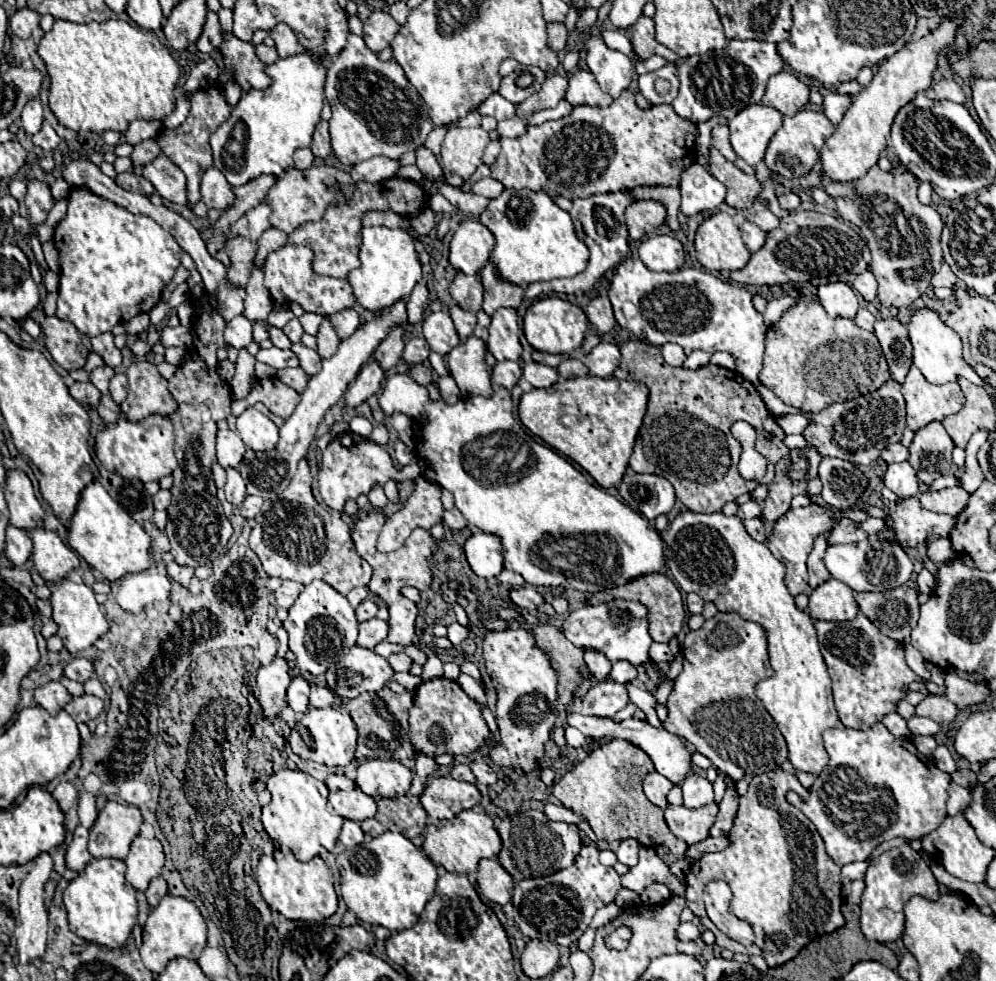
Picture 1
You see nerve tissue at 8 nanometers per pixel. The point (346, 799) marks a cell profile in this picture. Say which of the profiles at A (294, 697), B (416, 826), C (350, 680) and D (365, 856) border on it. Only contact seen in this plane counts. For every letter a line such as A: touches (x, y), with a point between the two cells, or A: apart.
A: apart
B: touches (375, 813)
C: apart
D: apart

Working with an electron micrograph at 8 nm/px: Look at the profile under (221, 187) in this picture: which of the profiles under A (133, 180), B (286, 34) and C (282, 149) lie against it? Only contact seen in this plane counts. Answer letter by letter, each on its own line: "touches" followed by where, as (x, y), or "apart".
A: apart
B: apart
C: touches (223, 174)

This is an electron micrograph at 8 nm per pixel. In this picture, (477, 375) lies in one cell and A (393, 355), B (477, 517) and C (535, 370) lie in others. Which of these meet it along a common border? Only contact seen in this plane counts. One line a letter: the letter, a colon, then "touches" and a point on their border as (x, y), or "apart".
A: apart
B: touches (480, 395)
C: apart

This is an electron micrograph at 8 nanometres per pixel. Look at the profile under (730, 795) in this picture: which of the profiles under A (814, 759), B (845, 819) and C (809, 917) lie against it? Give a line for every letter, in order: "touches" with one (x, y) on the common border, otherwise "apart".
A: apart
B: apart
C: touches (732, 825)

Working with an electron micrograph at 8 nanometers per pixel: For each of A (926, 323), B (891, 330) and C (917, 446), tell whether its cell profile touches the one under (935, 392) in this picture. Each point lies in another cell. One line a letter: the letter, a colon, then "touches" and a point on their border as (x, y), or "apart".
A: touches (928, 380)
B: touches (906, 373)
C: touches (927, 424)

